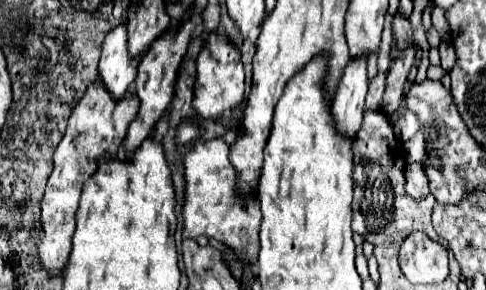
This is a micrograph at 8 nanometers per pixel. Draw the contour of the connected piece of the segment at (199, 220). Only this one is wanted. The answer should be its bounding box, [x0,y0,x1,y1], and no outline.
[184,139,260,265]

